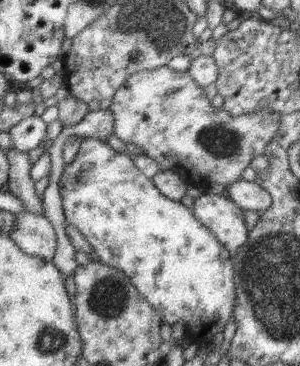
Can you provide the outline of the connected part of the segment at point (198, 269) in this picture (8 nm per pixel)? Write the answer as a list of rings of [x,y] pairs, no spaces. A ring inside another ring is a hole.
[[[87,137],[82,140],[78,153],[74,160],[59,170],[59,186],[62,198],[63,214],[66,223],[73,225],[82,235],[89,241],[92,249],[98,254],[98,259],[102,264],[121,271],[129,277],[132,285],[146,298],[146,301],[154,308],[154,311],[161,317],[162,323],[169,323],[171,326],[178,321],[184,320],[184,323],[198,327],[200,325],[200,333],[204,335],[216,336],[217,339],[222,335],[224,326],[233,316],[233,309],[236,299],[236,284],[234,277],[234,257],[230,250],[226,249],[222,242],[218,241],[215,235],[198,221],[198,218],[188,209],[181,201],[171,200],[169,197],[162,195],[158,188],[154,185],[151,178],[146,177],[136,166],[134,160],[130,158],[129,153],[116,152],[106,141],[100,141],[98,138]]]

